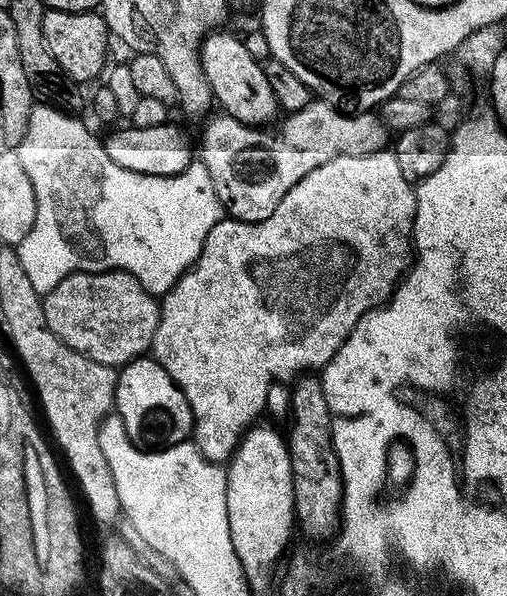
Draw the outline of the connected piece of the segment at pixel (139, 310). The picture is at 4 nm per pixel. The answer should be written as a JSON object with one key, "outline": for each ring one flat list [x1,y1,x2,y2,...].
{"outline":[[76,271,73,275,63,277,55,289,43,295,43,317,47,317,51,333,91,361,99,361,114,369,124,367,132,359,142,358,152,348,161,308,158,296,151,294,136,277,126,271]]}

